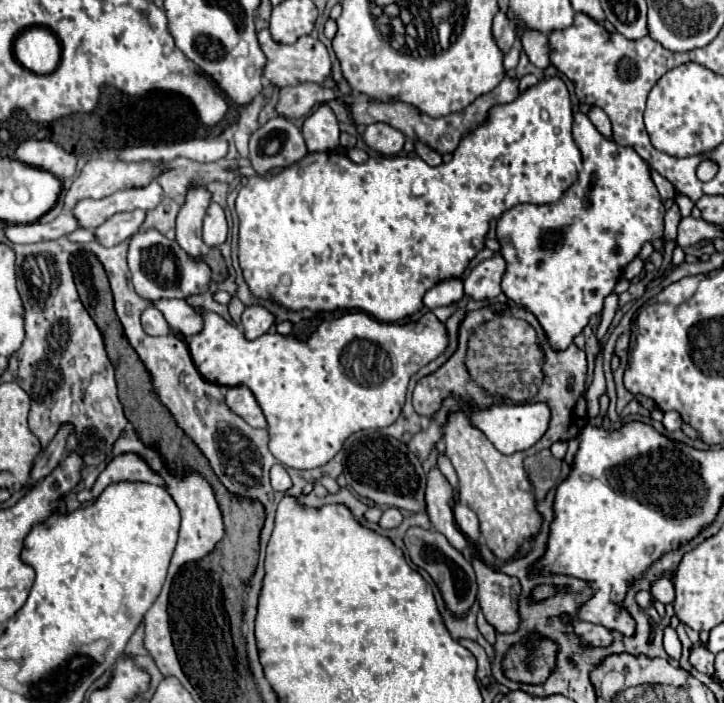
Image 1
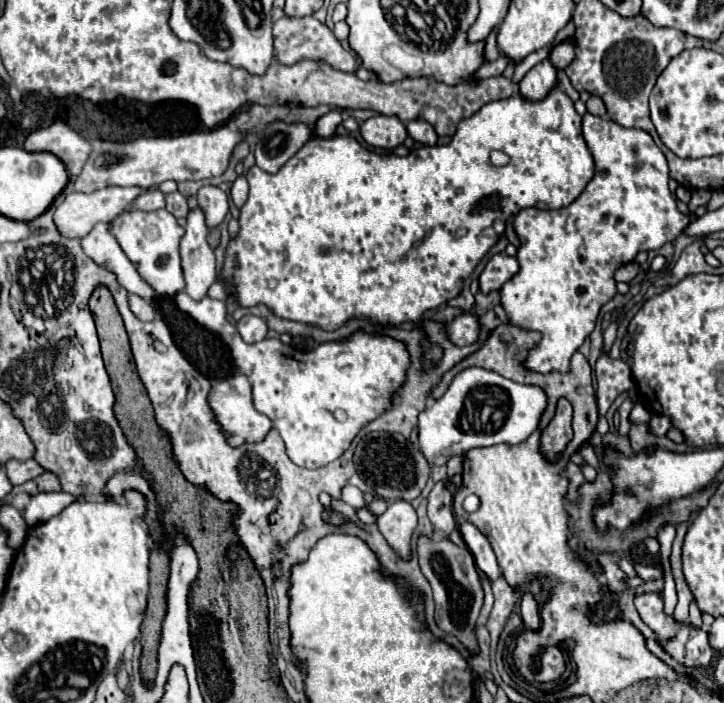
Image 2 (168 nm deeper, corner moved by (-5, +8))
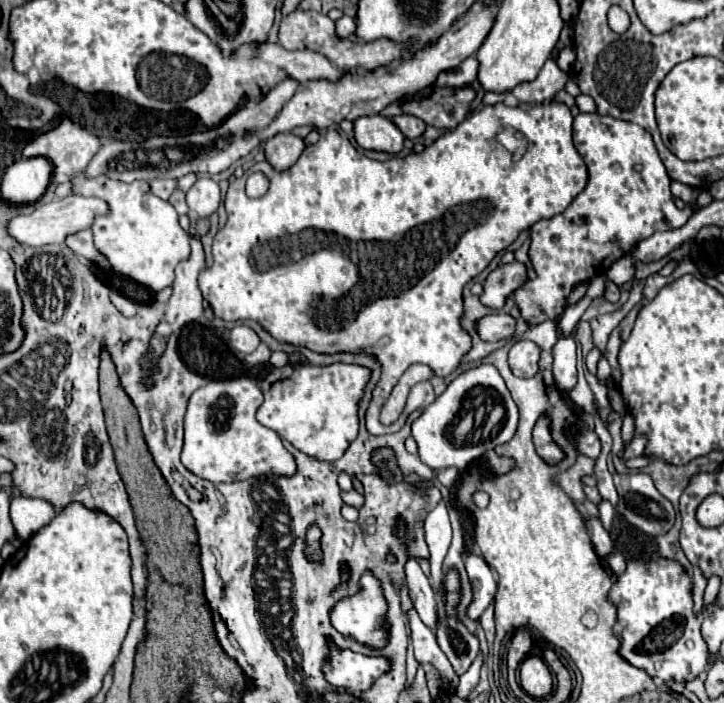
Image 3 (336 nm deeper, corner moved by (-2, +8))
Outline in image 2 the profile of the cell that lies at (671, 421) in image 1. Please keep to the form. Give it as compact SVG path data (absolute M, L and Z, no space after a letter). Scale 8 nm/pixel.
M652 415L650 427L656 435L666 435L672 429L672 419L666 417L666 415Z

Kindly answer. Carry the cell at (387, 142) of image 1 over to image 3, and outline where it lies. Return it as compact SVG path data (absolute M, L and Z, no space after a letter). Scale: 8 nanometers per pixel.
M373 115L359 117L355 123L355 141L363 149L375 149L385 153L399 153L403 149L403 133L393 125L391 119Z

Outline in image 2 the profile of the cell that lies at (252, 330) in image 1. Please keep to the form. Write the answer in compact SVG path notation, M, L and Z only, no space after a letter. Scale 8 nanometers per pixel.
M244 315L238 323L238 333L242 335L242 339L246 343L256 343L256 341L262 341L268 333L268 325L262 317L256 317L256 315Z

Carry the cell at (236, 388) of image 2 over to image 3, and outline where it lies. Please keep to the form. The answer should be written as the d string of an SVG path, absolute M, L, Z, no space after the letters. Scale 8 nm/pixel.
M239 377L231 381L211 381L205 387L199 387L187 405L185 413L185 443L181 451L181 463L197 477L213 481L213 483L233 483L233 481L245 481L259 475L273 475L273 477L291 477L297 471L295 457L283 447L281 437L265 429L257 419L255 413L263 403L263 393L257 387L257 381L253 377Z

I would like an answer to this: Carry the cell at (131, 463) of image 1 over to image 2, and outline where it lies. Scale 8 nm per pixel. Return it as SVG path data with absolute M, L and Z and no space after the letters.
M38 493L32 497L28 507L24 509L24 521L26 525L38 525L40 521L48 521L54 513L62 511L66 505L78 501L78 497L72 497L70 493Z

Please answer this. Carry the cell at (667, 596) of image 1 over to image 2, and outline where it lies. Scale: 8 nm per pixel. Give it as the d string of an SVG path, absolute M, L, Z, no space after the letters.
M634 565L636 567L636 573L644 579L644 581L656 581L656 579L662 579L662 571L652 567L652 565Z

